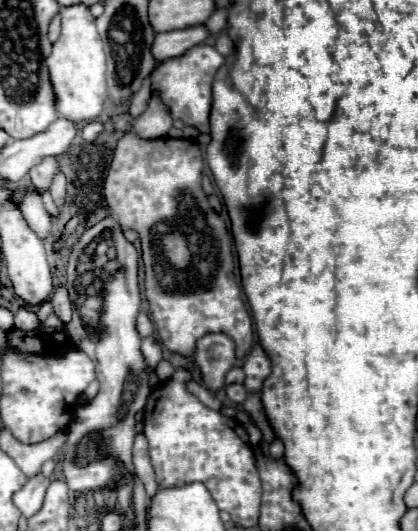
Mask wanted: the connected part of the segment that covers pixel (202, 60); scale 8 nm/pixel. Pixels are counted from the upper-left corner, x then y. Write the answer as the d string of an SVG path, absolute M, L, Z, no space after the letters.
M198 44L190 48L184 56L166 60L152 74L152 88L160 92L164 104L168 106L174 118L184 120L188 126L194 126L198 132L208 132L208 116L212 106L212 80L216 70L224 64L224 56L210 44Z

